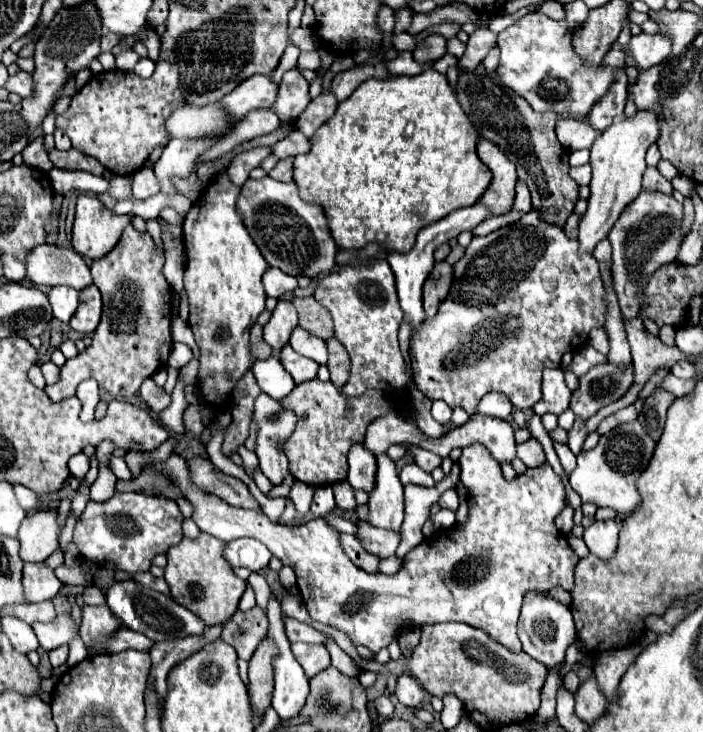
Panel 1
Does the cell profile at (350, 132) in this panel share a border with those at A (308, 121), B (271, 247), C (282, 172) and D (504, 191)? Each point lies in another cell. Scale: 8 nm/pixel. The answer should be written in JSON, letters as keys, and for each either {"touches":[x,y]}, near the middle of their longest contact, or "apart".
{"A":{"touches":[326,121]},"B":{"touches":[321,209]},"C":{"touches":[292,168]},"D":{"touches":[485,165]}}

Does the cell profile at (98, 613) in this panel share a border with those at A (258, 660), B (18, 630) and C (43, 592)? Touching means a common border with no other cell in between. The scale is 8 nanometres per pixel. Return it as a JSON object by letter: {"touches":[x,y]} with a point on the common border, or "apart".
{"A":"apart","B":"apart","C":"apart"}

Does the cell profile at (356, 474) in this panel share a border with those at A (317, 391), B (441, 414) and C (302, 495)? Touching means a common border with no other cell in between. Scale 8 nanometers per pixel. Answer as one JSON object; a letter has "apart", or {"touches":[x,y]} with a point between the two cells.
{"A":{"touches":[347,457]},"B":"apart","C":"apart"}

